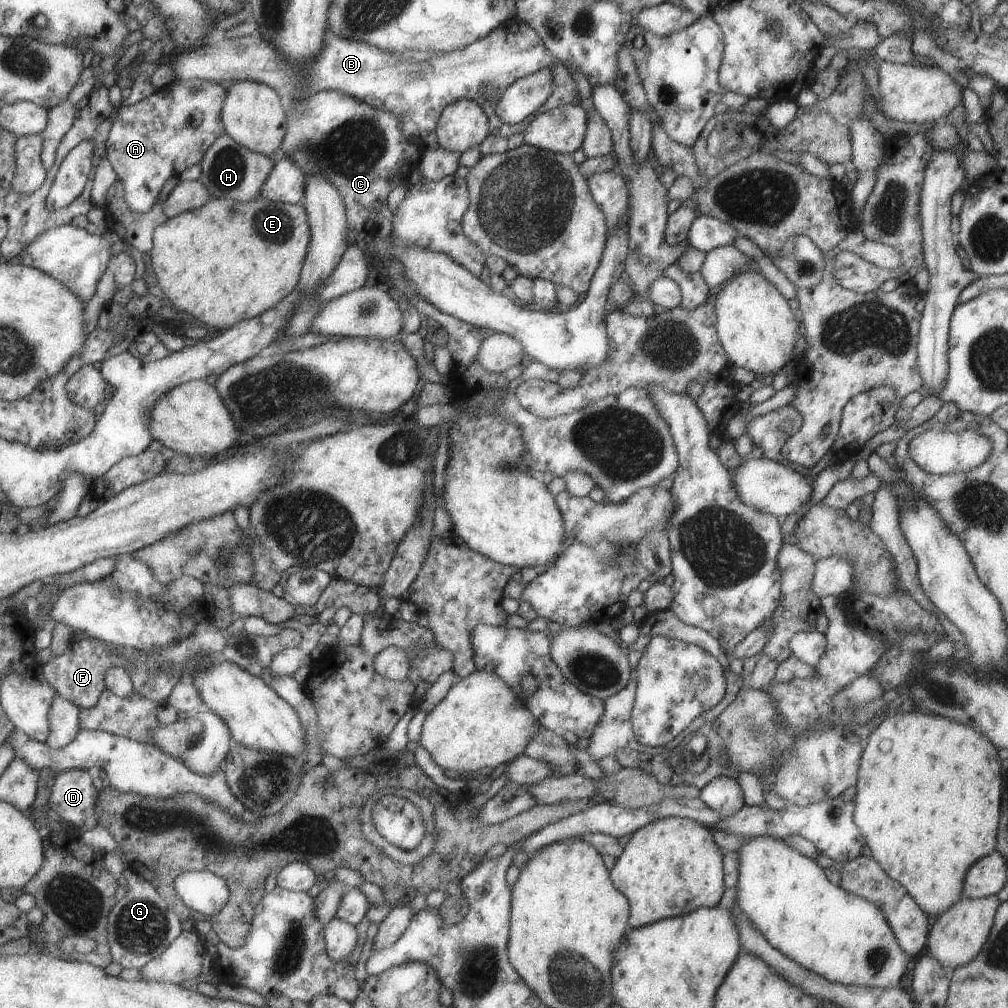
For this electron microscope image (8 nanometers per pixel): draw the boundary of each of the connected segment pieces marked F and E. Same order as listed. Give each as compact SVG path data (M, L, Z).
M235 617L225 629L215 627L212 618L203 619L196 624L193 632L188 637L165 647L155 647L148 651L140 651L131 647L122 647L113 643L97 641L94 638L71 641L69 647L60 656L51 656L50 660L40 667L42 675L53 687L57 695L68 700L75 707L83 709L91 708L97 701L104 685L104 674L107 669L121 667L126 670L132 680L134 690L145 698L159 705L167 703L171 689L181 681L181 676L176 673L176 665L185 663L195 654L199 656L211 652L219 653L227 644L227 640L238 632L248 633L262 637L270 637L283 629L283 624L268 623L261 617Z
M257 197L247 202L231 199L209 199L199 208L191 209L165 219L159 226L155 227L152 234L150 261L160 289L167 297L167 300L173 304L175 311L187 312L193 318L206 324L206 327L213 332L219 332L236 325L240 320L247 320L259 316L264 310L279 302L284 296L287 296L297 286L299 273L301 272L303 261L307 254L309 239L310 230L306 212L299 203L282 203L281 201L266 199L265 197Z

